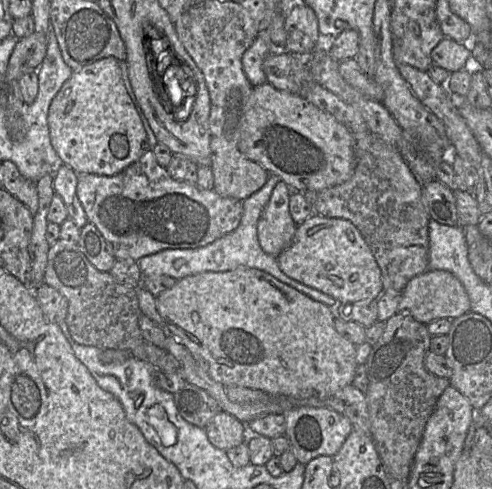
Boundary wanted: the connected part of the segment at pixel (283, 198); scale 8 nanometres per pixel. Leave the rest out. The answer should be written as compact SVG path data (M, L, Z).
M280 181L258 221L257 235L262 250L277 258L291 244L297 225L289 212L290 187Z

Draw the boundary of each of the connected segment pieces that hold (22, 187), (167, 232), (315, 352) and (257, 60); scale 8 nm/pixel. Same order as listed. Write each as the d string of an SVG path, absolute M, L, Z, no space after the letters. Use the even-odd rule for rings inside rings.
M9 160L1 162L1 179L3 188L22 202L34 216L38 209L36 183L24 178L16 165Z
M148 150L121 173L113 176L78 174L77 180L76 195L86 218L110 245L116 260L137 261L163 250L207 246L234 231L240 224L243 213L242 201L222 197L213 189L200 189L196 184L174 180L166 169L157 163L152 150Z
M239 267L224 272L203 272L177 280L175 285L163 291L156 297L156 307L164 320L164 326L171 335L192 354L197 363L216 382L224 387L239 386L261 390L270 395L284 395L298 399L311 397L330 397L343 387L352 384L358 366L356 360L356 347L353 343L342 337L334 327L335 309L317 302L293 287L279 281L274 276L262 270ZM193 314L199 316L197 323L193 322Z
M263 31L259 33L253 44L243 54L243 70L253 87L267 82L262 65L270 53L272 53L272 45L268 41L267 32Z

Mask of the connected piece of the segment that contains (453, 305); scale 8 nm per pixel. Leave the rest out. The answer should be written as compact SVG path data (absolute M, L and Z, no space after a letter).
M428 270L407 283L401 293L398 312L409 314L416 321L427 325L436 319L453 320L472 311L469 296L455 275L445 270Z

